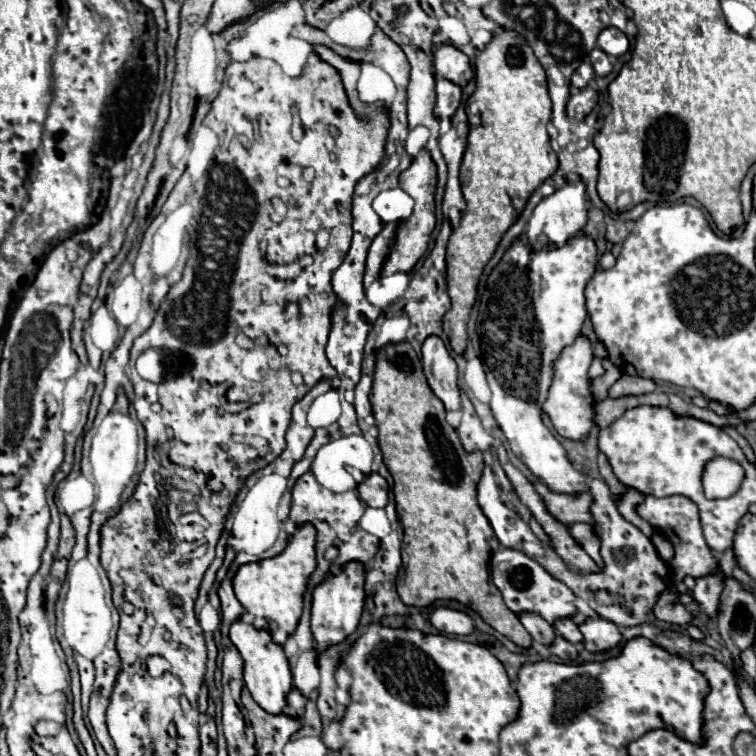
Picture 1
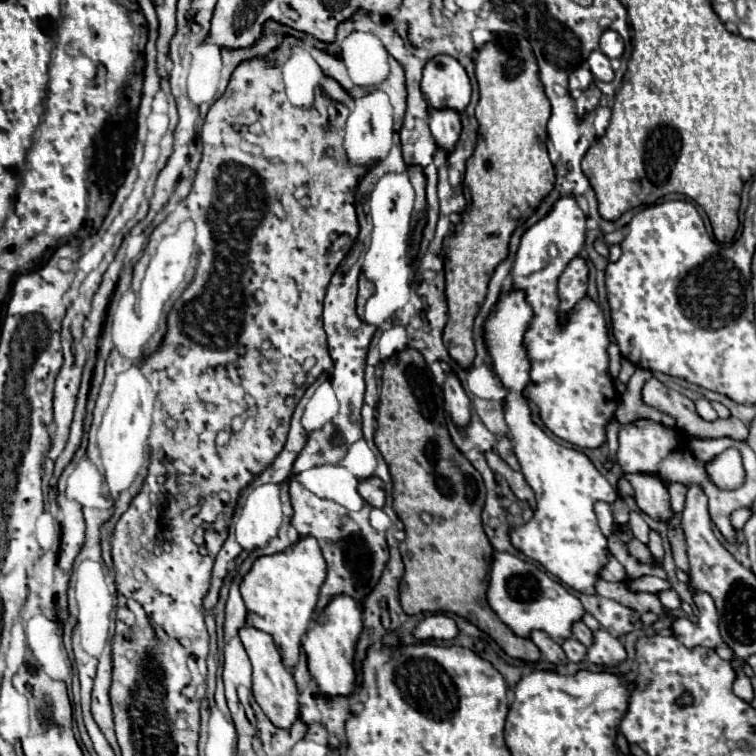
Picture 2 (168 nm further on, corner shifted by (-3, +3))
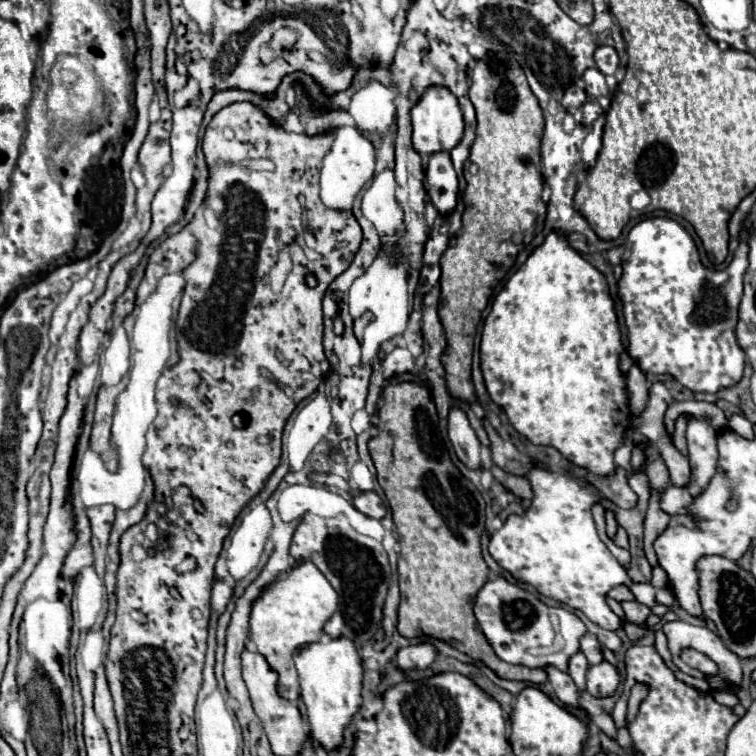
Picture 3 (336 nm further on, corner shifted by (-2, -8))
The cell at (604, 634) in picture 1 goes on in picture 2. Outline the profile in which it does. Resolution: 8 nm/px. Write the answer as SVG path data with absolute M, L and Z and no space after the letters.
M605 629L593 631L593 645L587 651L587 659L595 665L617 665L627 657L621 639L613 637Z

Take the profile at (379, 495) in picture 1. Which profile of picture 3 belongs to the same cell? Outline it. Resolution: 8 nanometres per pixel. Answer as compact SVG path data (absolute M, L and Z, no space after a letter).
M358 492L354 494L354 508L360 510L362 514L370 516L370 518L384 518L386 514L386 508L382 506L382 500L376 492Z

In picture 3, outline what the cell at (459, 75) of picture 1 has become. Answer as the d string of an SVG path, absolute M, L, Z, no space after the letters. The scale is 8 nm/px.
M438 86L428 88L426 94L418 100L418 104L412 108L412 148L420 156L452 150L460 142L462 132L464 132L464 118L456 96L452 96L446 88L438 88Z

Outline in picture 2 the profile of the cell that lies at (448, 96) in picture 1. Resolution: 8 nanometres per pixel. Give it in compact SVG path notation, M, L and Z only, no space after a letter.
M445 107L445 109L431 109L431 133L441 149L449 153L461 135L461 113Z

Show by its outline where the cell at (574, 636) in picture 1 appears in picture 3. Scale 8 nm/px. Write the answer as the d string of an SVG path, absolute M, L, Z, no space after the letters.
M586 634L580 640L580 648L582 648L582 652L584 652L584 656L588 658L590 664L600 664L604 660L602 658L602 650L600 650L600 642L592 634Z

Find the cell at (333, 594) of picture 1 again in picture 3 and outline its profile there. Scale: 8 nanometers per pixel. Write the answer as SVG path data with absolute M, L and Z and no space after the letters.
M348 638L328 640L326 644L306 644L296 652L296 672L300 678L300 698L306 704L312 738L326 750L338 750L344 742L344 730L360 708L362 660Z

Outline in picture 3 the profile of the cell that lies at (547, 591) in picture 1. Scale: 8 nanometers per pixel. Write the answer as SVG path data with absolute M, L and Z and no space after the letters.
M504 578L488 580L478 592L474 618L500 660L532 670L554 666L566 672L570 656L580 650L580 638L586 634L586 626L574 612L544 606L532 592L510 584Z

